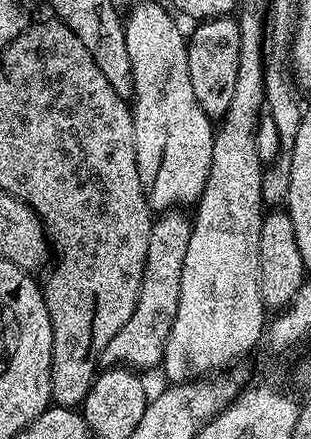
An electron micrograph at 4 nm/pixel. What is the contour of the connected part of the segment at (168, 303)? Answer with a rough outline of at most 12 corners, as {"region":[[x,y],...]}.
{"region":[[157,213],[134,312],[105,367],[152,370],[178,312],[193,219]]}

